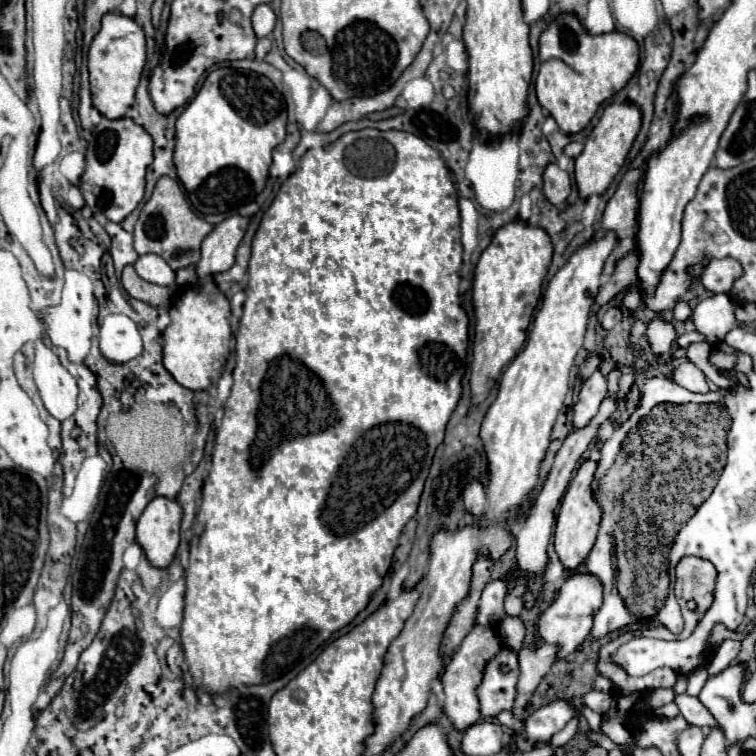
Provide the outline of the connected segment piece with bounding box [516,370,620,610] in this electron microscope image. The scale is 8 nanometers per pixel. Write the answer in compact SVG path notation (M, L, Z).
M612 370L612 372L608 374L608 396L604 398L604 402L602 402L602 406L600 406L600 412L590 420L588 426L584 426L584 428L580 428L580 430L574 430L574 432L568 434L568 438L564 440L562 448L558 450L558 454L556 454L556 458L554 458L554 466L552 466L552 470L550 470L550 474L548 474L548 478L546 478L546 482L544 482L544 486L542 486L542 490L540 490L540 494L538 494L538 498L536 498L536 504L532 506L532 512L528 514L528 518L526 518L526 522L524 522L524 530L518 530L518 534L516 534L516 578L522 578L522 580L524 580L524 592L522 592L520 600L522 600L522 606L524 606L526 610L534 608L534 604L536 604L536 600L538 600L538 594L540 594L540 588L542 588L542 586L540 586L540 578L542 578L542 574L544 574L546 560L548 560L548 556L546 556L546 546L548 546L548 542L550 542L552 526L554 526L554 520L556 520L556 508L558 508L558 504L560 504L560 500L562 500L562 496L564 496L564 490L566 490L568 482L572 480L572 472L574 472L578 460L582 458L582 454L588 450L590 440L596 436L598 426L600 426L606 418L610 418L610 414L612 414L612 412L616 410L616 406L618 406L618 400L612 400L612 394L614 394L616 388L618 388L618 378L620 378L620 372L618 372L618 370Z

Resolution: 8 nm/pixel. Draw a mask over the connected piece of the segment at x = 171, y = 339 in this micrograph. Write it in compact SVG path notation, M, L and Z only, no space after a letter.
M190 288L176 300L169 314L172 322L162 334L164 366L184 388L206 390L208 386L218 382L226 358L230 354L232 338L232 328L228 320L228 316L232 316L230 302L218 288L208 290L208 294Z

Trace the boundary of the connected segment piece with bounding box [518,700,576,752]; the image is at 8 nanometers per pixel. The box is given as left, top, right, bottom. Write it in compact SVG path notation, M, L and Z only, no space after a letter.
M552 700L546 706L532 712L526 720L526 742L518 744L522 752L532 750L536 742L550 742L550 738L564 728L564 724L576 714L574 706L568 706L568 700Z

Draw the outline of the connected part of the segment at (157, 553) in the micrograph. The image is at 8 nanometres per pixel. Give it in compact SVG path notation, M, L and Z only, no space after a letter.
M154 498L146 510L142 512L138 524L136 524L136 542L146 554L146 560L156 568L168 568L174 560L176 548L180 544L180 520L182 520L182 508L176 500L168 498Z

